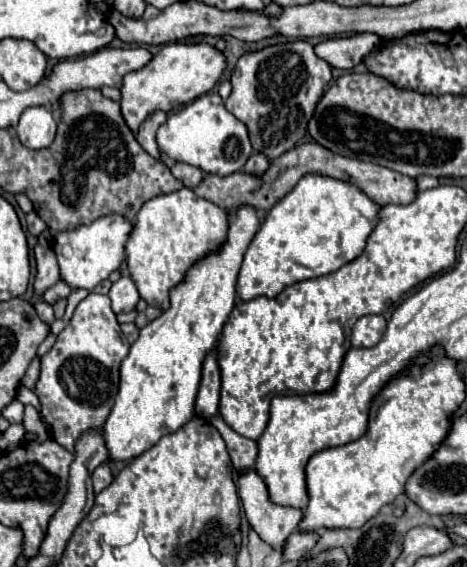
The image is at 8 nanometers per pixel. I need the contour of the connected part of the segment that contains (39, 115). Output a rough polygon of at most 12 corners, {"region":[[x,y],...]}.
{"region":[[46,106],[26,108],[16,134],[26,148],[46,148],[56,122]]}

